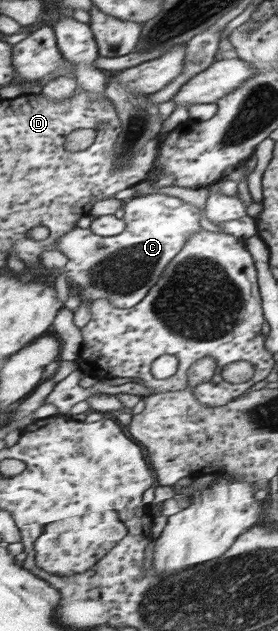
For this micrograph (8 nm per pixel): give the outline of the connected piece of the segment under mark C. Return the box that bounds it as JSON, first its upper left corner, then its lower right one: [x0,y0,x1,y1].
[57,190,202,309]

